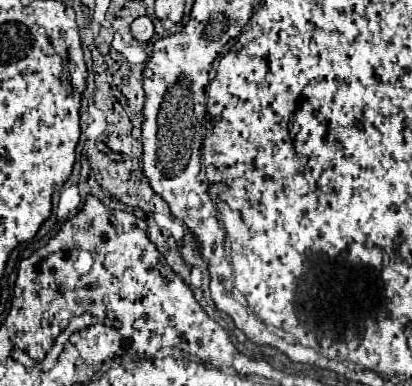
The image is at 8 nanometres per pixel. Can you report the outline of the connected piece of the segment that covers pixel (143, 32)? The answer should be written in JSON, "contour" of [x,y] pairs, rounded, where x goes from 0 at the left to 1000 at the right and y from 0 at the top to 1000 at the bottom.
{"contour":[[[335,44],[325,60],[320,60],[320,96],[340,111],[354,111],[364,106],[374,91],[374,65],[359,44]]]}

